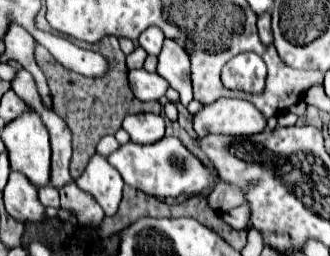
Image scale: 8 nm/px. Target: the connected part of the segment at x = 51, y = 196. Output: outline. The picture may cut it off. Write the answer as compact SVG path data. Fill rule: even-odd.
M52 185L40 187L40 189L38 189L38 197L40 197L40 203L42 203L44 207L60 207L58 189L56 189L56 187L52 187Z

